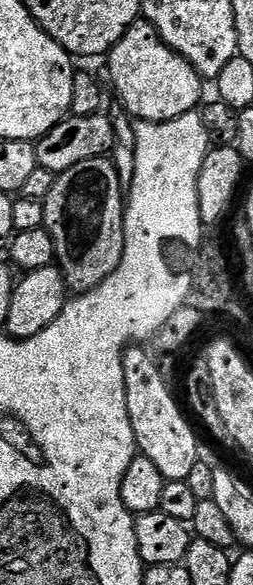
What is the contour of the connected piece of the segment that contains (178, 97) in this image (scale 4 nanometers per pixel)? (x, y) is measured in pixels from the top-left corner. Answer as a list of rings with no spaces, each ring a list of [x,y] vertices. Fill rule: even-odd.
[[[140,18],[117,41],[115,48],[106,56],[107,71],[115,86],[115,95],[132,120],[145,123],[164,123],[173,121],[185,113],[196,110],[204,102],[203,76],[181,57],[159,36],[157,29]],[[203,99],[203,100],[202,100]],[[200,102],[200,103],[199,103]],[[199,103],[199,104],[198,104]]]

